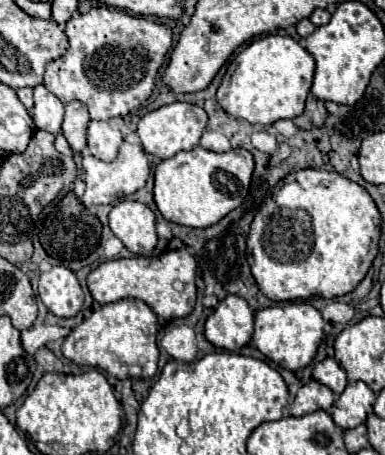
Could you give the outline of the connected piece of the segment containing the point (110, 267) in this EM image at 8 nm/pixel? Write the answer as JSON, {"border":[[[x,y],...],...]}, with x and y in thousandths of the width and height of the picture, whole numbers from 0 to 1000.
{"border":[[[483,547],[431,552],[410,565],[338,565],[338,569],[296,569],[260,578],[229,604],[229,635],[239,653],[275,670],[312,657],[364,657],[374,662],[410,697],[442,705],[462,697],[483,697],[504,684],[509,666],[509,574]]]}

